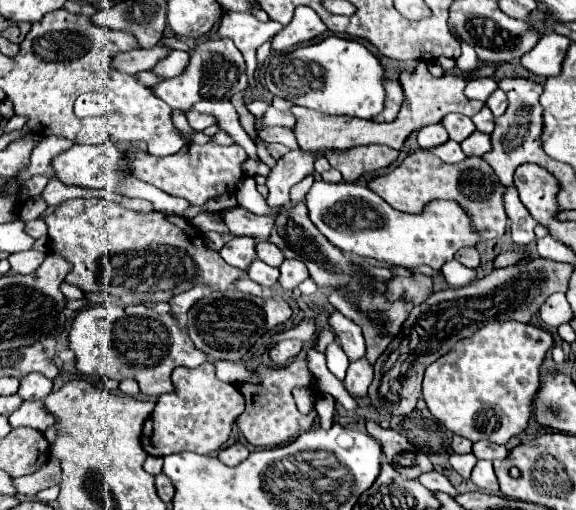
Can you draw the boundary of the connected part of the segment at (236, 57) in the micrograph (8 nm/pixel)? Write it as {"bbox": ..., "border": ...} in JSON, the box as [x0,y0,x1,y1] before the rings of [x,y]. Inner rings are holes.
{"bbox":[151,38,247,110],"border":[[[213,38],[195,46],[189,66],[183,70],[183,74],[161,80],[151,90],[157,98],[171,104],[171,108],[187,110],[191,108],[191,104],[199,100],[231,100],[233,94],[243,92],[245,88],[247,88],[247,76],[245,76],[245,60],[241,52],[235,48],[231,40]]]}

